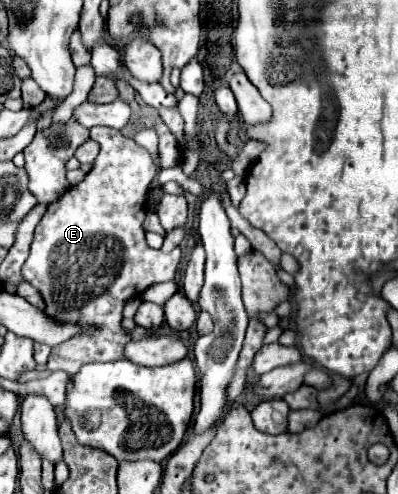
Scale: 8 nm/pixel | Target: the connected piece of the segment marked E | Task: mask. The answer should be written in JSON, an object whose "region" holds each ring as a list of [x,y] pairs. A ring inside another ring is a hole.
{"region":[[[95,127],[95,129],[91,129],[91,139],[101,145],[101,151],[99,151],[99,155],[97,155],[97,159],[95,159],[93,169],[85,175],[85,179],[83,179],[79,185],[73,185],[71,189],[67,189],[59,201],[55,201],[55,203],[51,203],[51,205],[47,207],[47,213],[43,215],[43,219],[39,221],[39,225],[35,227],[35,239],[33,239],[33,245],[31,245],[31,255],[29,255],[29,259],[25,261],[25,265],[23,265],[23,279],[25,279],[27,283],[31,283],[31,285],[41,293],[41,297],[43,297],[43,301],[45,301],[45,305],[47,305],[47,307],[45,307],[47,317],[51,317],[53,321],[83,325],[83,331],[81,331],[79,335],[71,337],[71,339],[69,339],[67,343],[63,343],[63,345],[53,347],[53,349],[51,349],[51,355],[49,355],[49,361],[47,361],[47,369],[49,369],[49,371],[65,371],[69,377],[75,375],[75,373],[79,373],[79,369],[81,369],[85,363],[117,361],[117,359],[123,357],[123,347],[125,347],[125,343],[131,341],[131,339],[127,337],[127,331],[125,331],[123,325],[121,325],[125,303],[127,303],[131,297],[141,295],[147,287],[151,287],[151,285],[155,285],[155,283],[163,283],[163,281],[175,279],[175,271],[177,271],[182,255],[181,247],[177,247],[174,251],[171,251],[171,253],[163,253],[163,251],[151,249],[151,247],[145,243],[145,231],[143,231],[143,227],[141,227],[141,223],[143,223],[143,211],[145,211],[143,205],[145,205],[145,197],[147,197],[147,191],[149,191],[149,183],[153,181],[153,177],[155,177],[155,173],[157,173],[157,167],[155,167],[155,163],[153,163],[153,159],[151,159],[151,155],[149,155],[149,151],[143,149],[141,145],[137,145],[133,139],[123,137],[119,131],[109,129],[109,127]]]}

